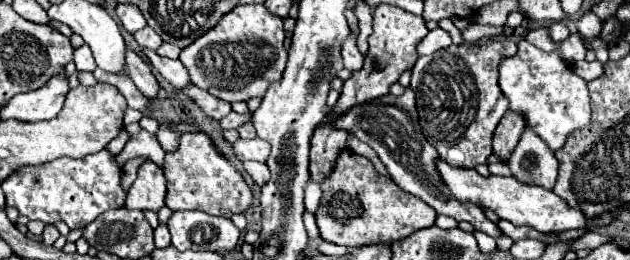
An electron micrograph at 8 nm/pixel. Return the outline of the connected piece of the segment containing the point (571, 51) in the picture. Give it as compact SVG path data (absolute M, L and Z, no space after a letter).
M578 32L570 34L570 36L560 44L558 50L560 50L560 56L562 56L568 64L576 64L576 62L584 60L584 56L586 56L586 48L584 48Z

